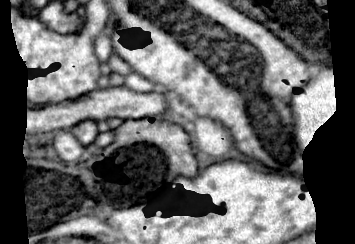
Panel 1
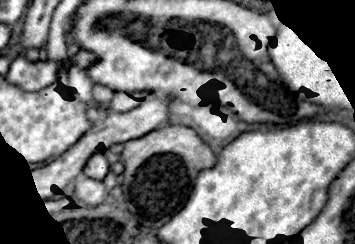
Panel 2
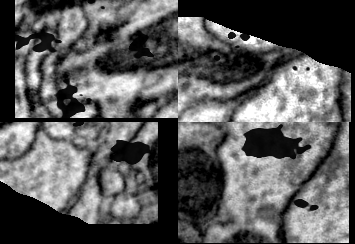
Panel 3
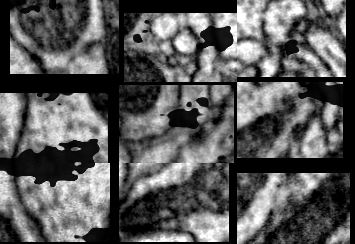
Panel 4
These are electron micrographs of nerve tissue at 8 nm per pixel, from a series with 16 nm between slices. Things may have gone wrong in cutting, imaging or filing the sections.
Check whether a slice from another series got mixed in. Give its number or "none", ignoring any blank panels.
none

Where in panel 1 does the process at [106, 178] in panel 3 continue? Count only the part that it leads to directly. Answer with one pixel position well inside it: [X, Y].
[87, 130]

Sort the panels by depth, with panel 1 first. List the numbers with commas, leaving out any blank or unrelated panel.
1, 2, 4, 3

